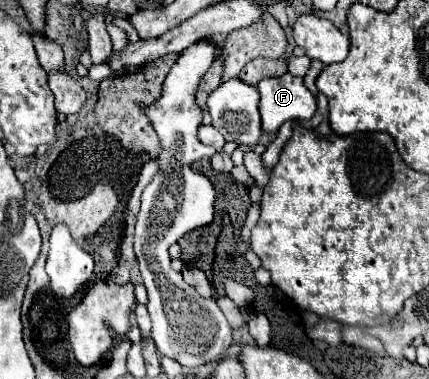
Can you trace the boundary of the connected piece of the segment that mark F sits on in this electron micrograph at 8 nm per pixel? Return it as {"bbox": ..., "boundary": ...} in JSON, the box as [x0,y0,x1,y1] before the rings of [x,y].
{"bbox":[258,73,316,133],"boundary":[[[284,73],[282,77],[262,79],[258,91],[262,129],[266,133],[276,133],[284,121],[316,113],[316,97],[306,89],[302,77]]]}

